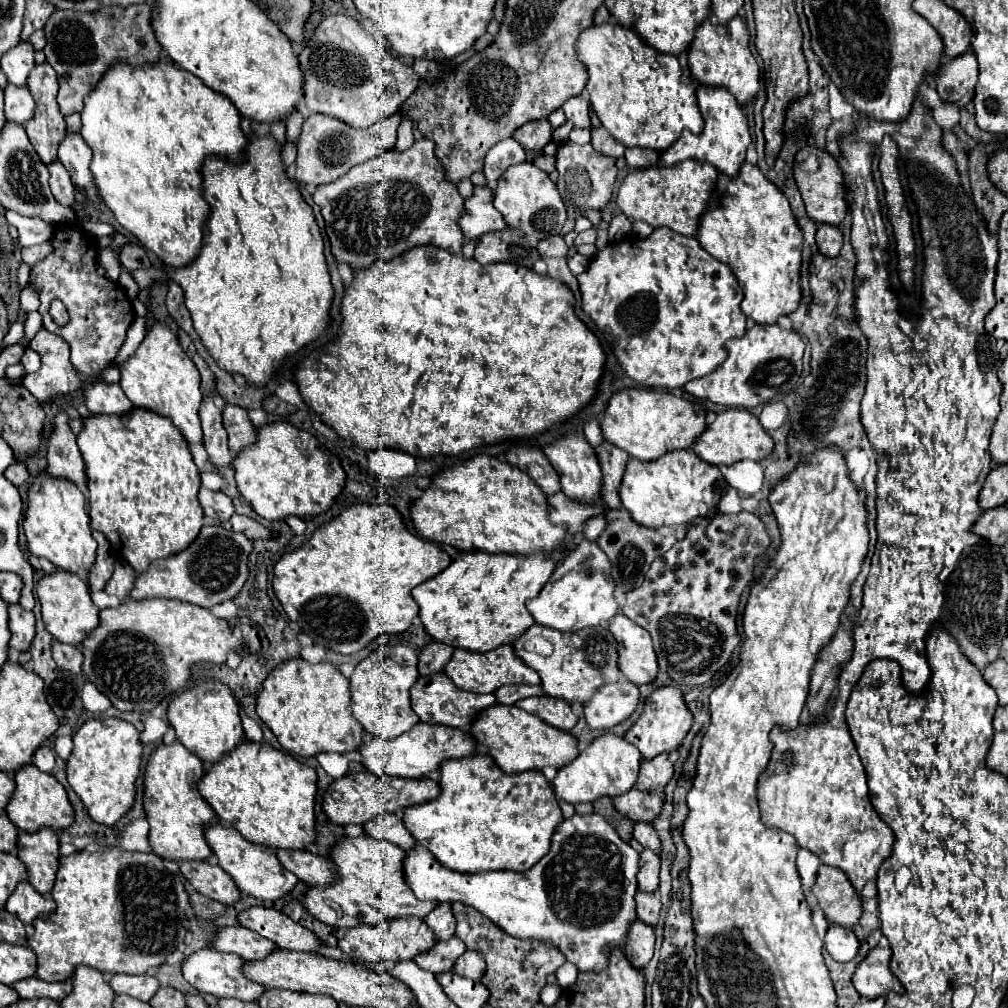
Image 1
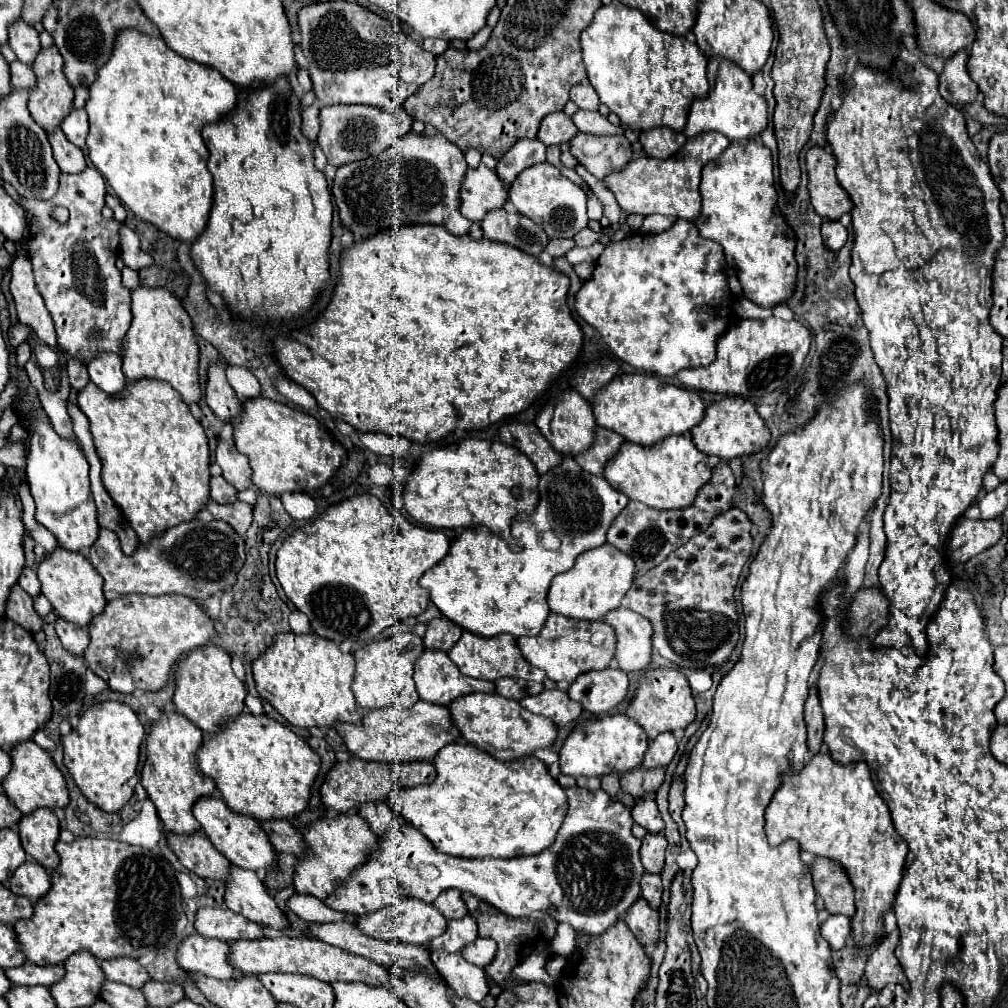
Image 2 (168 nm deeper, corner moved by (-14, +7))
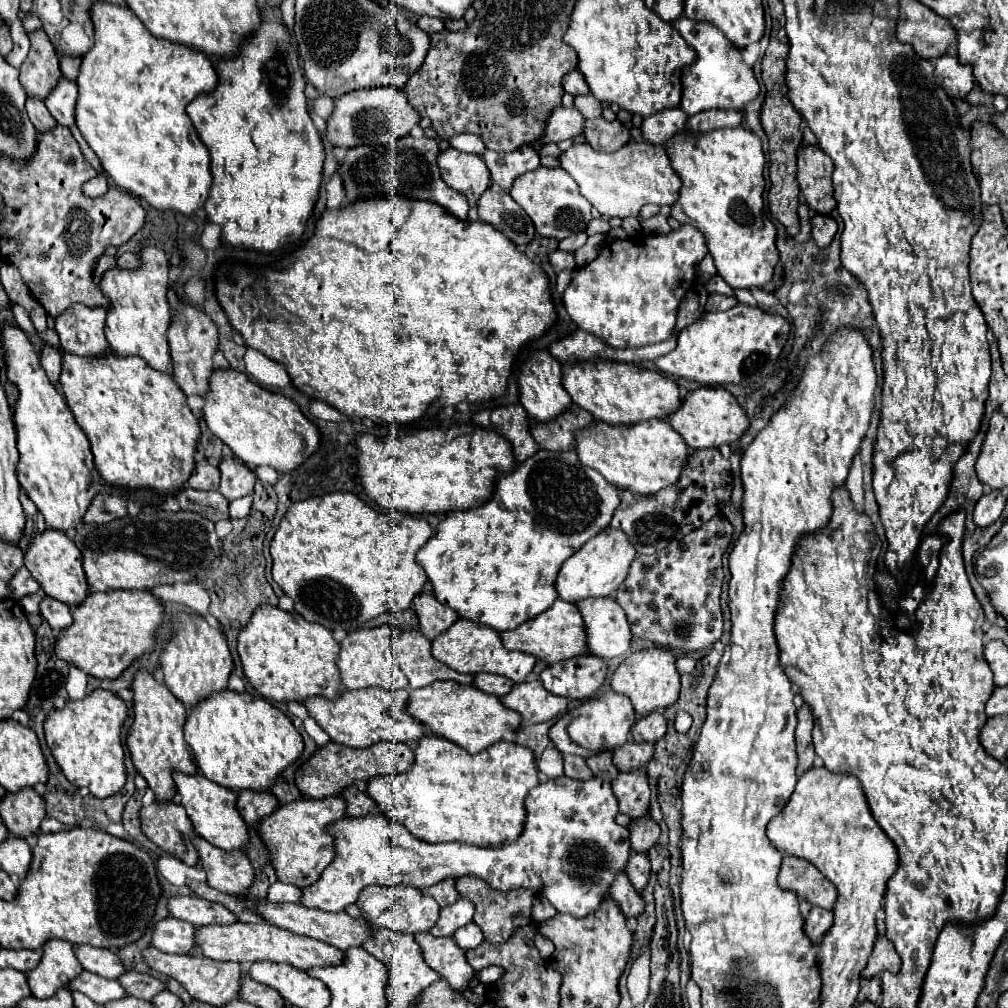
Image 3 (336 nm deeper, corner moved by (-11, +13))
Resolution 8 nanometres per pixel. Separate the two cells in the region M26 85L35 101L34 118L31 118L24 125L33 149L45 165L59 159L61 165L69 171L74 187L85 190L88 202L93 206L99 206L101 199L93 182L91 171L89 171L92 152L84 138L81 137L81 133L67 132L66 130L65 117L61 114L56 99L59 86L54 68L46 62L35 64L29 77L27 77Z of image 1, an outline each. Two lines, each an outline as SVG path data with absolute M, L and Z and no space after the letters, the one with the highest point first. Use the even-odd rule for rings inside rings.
M46 62L43 64L35 64L33 70L27 77L27 88L29 88L31 95L35 101L35 110L31 120L25 123L24 128L27 131L27 136L31 141L33 149L45 165L57 159L58 146L61 140L65 138L66 123L65 117L60 112L60 107L57 102L58 93L58 78L54 68Z
M65 133L65 138L58 146L57 159L69 171L74 187L85 190L88 202L97 207L101 199L89 171L91 158L91 149L81 137L81 133Z

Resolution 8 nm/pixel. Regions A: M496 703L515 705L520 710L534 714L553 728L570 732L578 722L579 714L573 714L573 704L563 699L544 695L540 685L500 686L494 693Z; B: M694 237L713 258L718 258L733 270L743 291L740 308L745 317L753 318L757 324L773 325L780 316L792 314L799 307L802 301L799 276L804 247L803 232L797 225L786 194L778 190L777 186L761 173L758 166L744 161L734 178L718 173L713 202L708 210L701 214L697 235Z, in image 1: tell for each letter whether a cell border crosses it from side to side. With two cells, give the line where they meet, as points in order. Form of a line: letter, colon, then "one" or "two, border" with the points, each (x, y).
A: two, border (543, 695), (525, 697), (518, 700), (515, 704)
B: one

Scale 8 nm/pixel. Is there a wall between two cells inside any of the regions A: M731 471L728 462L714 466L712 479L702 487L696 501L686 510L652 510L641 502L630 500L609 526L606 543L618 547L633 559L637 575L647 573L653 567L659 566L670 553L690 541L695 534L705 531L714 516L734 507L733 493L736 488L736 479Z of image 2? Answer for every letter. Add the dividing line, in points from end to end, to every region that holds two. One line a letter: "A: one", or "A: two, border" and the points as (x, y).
A: one

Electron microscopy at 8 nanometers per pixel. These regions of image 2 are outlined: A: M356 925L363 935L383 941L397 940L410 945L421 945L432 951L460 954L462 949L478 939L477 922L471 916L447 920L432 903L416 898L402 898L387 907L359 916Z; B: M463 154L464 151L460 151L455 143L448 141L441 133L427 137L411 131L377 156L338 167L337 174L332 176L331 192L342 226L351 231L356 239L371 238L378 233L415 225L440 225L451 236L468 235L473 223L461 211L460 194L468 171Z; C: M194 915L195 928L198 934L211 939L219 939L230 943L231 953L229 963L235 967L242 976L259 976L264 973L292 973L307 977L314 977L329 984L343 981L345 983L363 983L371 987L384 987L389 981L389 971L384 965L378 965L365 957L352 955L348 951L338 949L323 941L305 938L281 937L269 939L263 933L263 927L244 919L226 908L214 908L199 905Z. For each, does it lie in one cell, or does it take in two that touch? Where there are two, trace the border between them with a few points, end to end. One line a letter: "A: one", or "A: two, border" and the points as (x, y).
A: two, border (448, 920), (446, 928), (427, 945), (428, 947)
B: one
C: two, border (264, 938), (235, 940), (230, 944)

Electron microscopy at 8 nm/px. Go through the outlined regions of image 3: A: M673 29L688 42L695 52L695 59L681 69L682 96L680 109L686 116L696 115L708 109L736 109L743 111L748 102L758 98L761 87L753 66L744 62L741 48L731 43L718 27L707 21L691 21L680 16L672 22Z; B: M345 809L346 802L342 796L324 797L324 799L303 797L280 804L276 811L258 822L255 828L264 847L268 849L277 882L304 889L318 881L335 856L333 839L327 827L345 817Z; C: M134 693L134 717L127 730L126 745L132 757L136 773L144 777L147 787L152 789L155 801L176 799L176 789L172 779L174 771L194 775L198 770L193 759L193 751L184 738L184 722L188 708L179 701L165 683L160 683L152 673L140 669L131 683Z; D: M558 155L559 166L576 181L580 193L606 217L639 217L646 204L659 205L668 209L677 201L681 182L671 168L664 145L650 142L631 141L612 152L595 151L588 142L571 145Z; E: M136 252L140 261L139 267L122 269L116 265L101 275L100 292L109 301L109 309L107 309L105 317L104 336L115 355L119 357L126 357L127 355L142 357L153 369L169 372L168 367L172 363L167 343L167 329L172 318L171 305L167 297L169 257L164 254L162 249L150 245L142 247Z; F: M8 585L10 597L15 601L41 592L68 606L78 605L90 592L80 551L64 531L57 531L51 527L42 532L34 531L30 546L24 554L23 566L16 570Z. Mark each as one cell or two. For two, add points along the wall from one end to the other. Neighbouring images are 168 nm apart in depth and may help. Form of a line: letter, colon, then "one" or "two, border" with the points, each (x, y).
A: one
B: one
C: one
D: one
E: one
F: two, border (22, 566), (37, 582), (41, 591)

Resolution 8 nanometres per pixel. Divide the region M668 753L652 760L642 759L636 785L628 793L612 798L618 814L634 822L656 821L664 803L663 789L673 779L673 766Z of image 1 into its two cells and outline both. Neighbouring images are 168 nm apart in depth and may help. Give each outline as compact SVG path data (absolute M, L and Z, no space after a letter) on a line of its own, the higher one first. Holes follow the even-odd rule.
M663 753L652 760L642 759L634 788L641 792L664 789L674 777L674 764L670 762L667 755L668 753Z
M634 788L628 793L620 794L620 797L612 798L612 802L618 814L634 822L656 821L660 815L664 803L663 789L653 789L641 792Z

